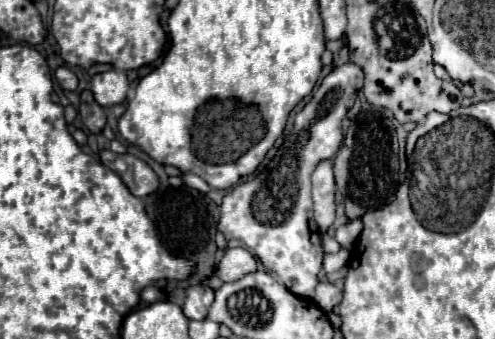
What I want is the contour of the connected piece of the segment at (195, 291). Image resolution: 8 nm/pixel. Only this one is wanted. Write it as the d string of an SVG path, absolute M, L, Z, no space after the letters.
M206 284L190 286L186 304L182 306L182 310L190 320L204 320L208 316L212 302L214 302L214 290L210 286L206 286Z

